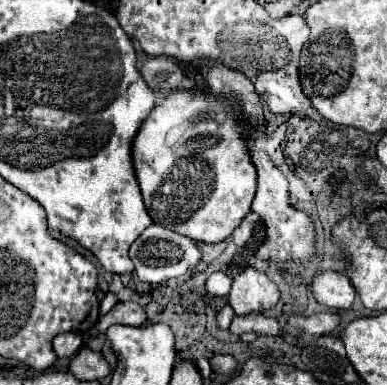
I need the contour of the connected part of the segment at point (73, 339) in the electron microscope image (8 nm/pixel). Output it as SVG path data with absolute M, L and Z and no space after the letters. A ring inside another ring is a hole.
M66 332L66 334L58 334L52 340L54 352L58 358L70 358L76 354L76 350L82 346L82 336L78 332Z

